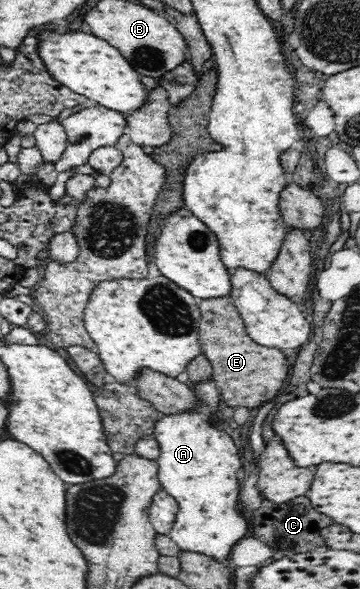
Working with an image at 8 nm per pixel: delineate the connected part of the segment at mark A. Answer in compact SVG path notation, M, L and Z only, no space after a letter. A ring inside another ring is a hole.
M210 376L205 381L190 386L199 403L195 409L178 414L160 414L153 429L153 437L159 442L158 478L163 490L179 504L175 523L168 535L180 550L206 554L225 563L232 547L246 536L248 522L238 508L240 486L236 480L243 464L238 448L228 432L212 425L212 418L220 416L218 404L222 402L220 389Z

